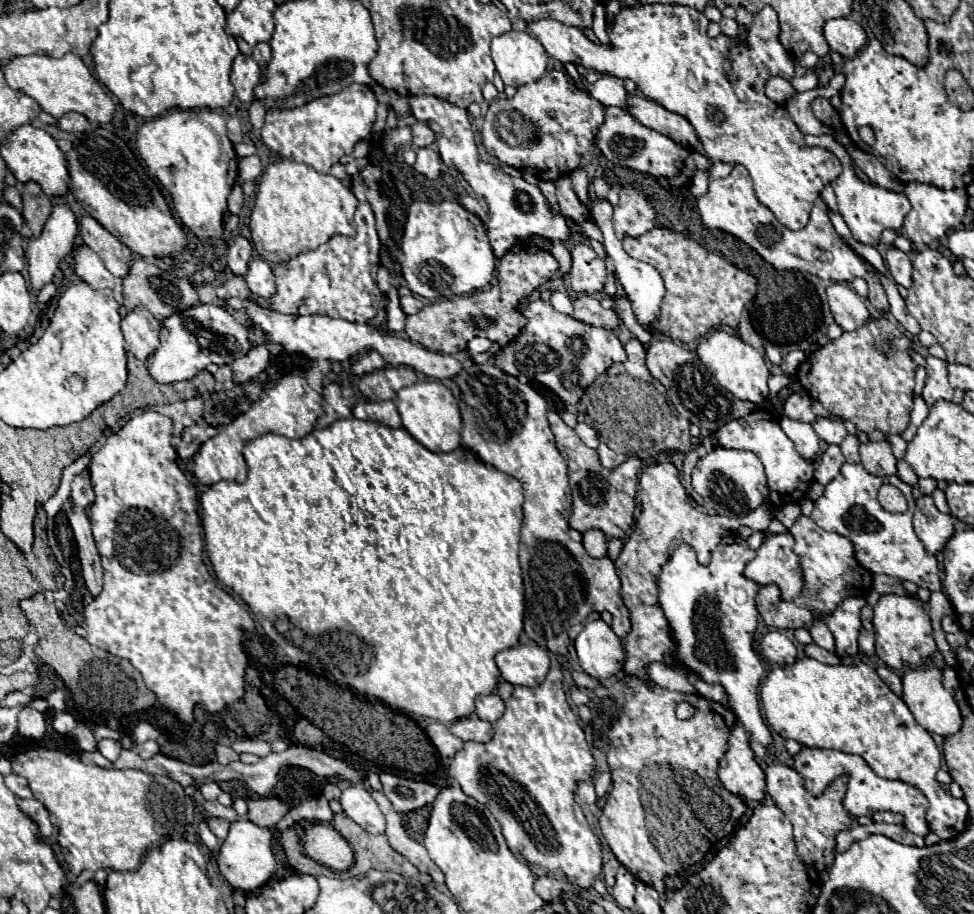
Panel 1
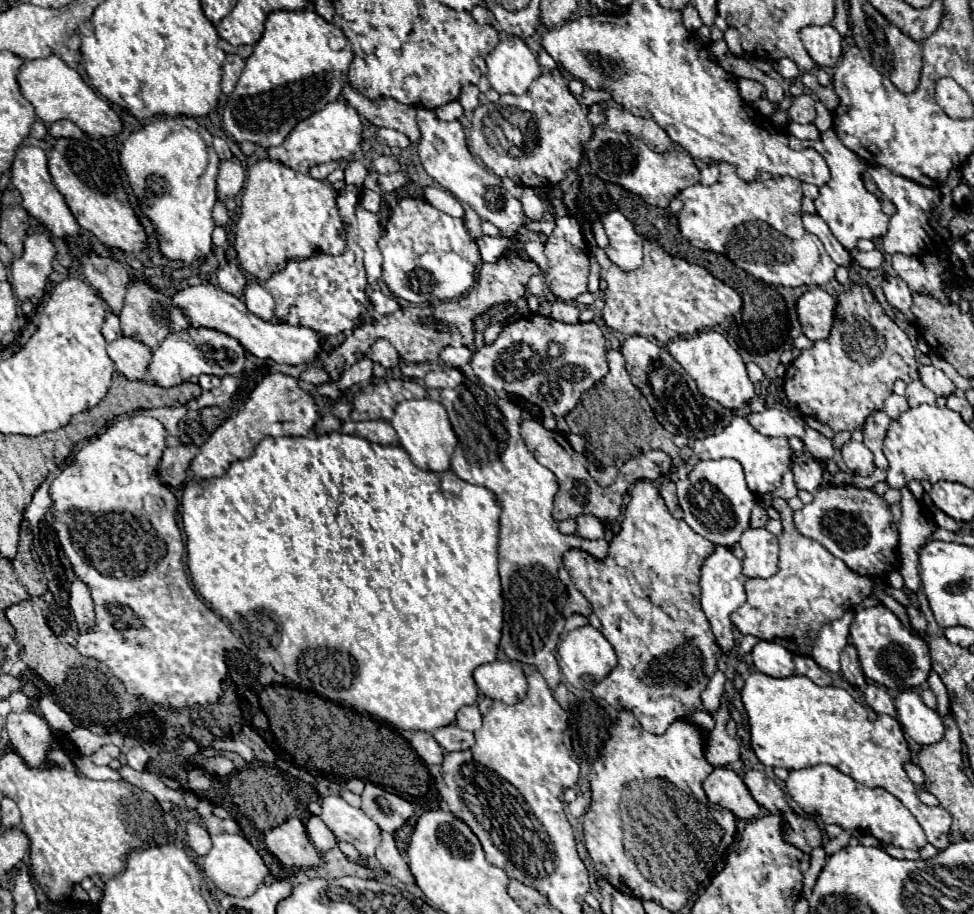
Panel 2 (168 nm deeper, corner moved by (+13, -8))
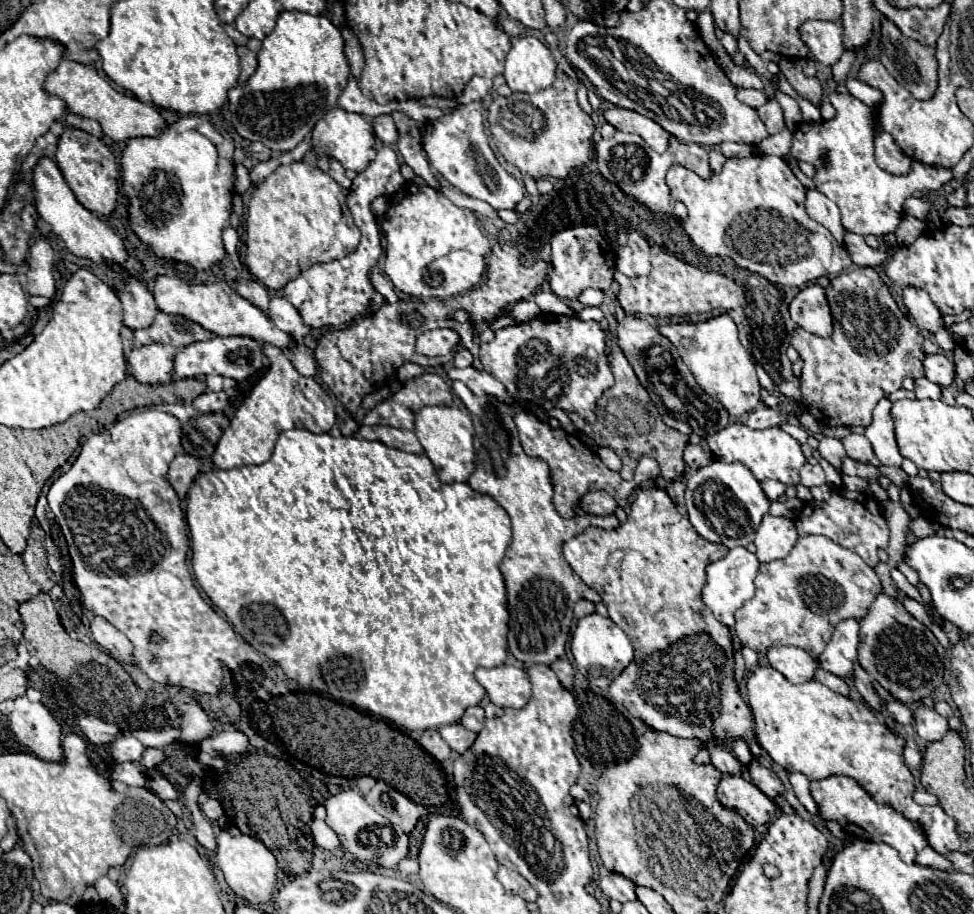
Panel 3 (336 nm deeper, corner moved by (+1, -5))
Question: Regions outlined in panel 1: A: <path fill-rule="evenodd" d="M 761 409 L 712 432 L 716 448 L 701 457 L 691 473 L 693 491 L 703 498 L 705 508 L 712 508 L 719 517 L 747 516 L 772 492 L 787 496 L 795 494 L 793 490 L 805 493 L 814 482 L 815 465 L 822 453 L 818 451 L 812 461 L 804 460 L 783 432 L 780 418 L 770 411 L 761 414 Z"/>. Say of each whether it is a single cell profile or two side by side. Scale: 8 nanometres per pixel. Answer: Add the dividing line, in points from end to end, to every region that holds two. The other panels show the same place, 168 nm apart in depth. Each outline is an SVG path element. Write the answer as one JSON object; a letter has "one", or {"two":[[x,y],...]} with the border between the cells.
{"A":{"two":[[716,447],[742,448],[750,451],[761,462],[767,487],[771,492]]}}

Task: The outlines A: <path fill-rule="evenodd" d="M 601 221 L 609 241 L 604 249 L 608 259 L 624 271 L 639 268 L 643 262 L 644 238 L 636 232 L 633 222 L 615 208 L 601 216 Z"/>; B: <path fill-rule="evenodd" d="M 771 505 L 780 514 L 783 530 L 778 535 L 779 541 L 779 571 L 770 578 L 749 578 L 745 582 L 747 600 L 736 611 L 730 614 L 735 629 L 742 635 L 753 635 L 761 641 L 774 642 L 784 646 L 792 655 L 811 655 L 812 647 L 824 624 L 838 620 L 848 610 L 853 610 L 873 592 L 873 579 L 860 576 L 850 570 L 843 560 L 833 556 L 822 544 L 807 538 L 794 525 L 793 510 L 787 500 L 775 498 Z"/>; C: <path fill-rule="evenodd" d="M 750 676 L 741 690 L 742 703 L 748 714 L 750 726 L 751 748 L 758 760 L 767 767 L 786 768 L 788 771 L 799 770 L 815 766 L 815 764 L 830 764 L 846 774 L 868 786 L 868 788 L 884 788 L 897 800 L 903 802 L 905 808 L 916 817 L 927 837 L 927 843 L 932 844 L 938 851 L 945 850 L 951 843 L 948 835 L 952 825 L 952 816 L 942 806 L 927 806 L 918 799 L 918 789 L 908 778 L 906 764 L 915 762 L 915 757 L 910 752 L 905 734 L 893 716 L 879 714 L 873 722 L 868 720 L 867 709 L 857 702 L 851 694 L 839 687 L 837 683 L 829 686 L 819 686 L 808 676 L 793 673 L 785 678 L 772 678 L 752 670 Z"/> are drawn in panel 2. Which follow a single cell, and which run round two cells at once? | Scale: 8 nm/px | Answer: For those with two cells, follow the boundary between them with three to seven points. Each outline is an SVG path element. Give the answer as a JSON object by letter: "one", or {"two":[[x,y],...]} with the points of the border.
{"A":"one","B":"one","C":"one"}

